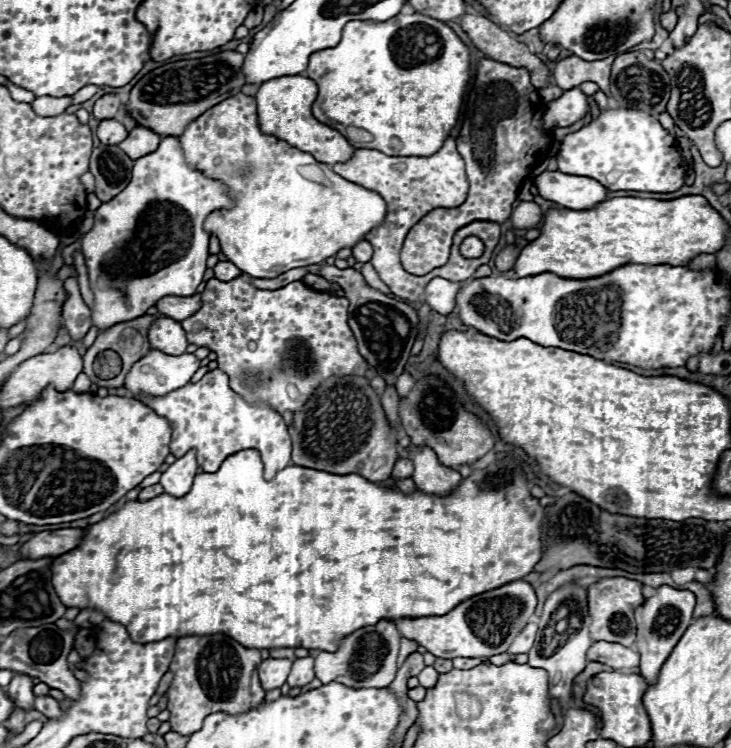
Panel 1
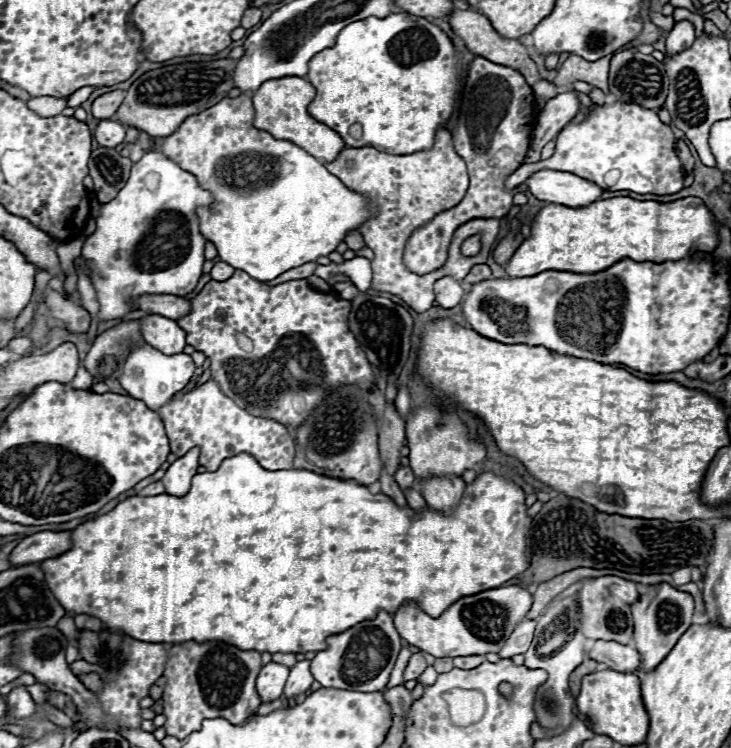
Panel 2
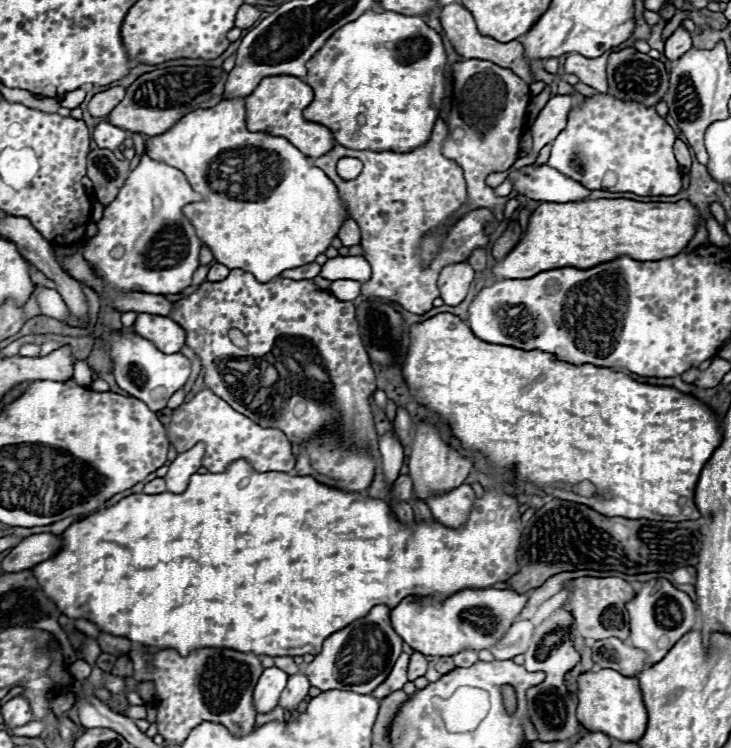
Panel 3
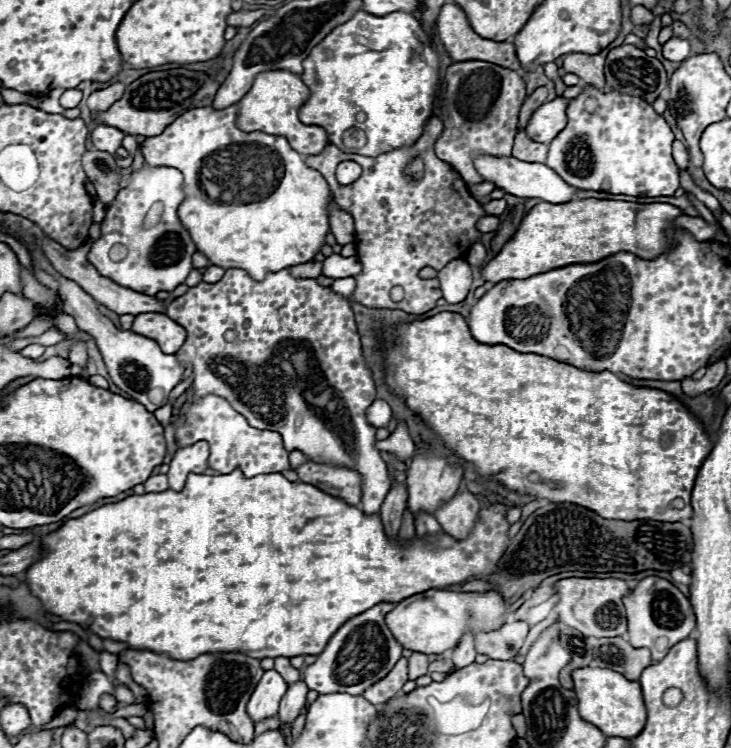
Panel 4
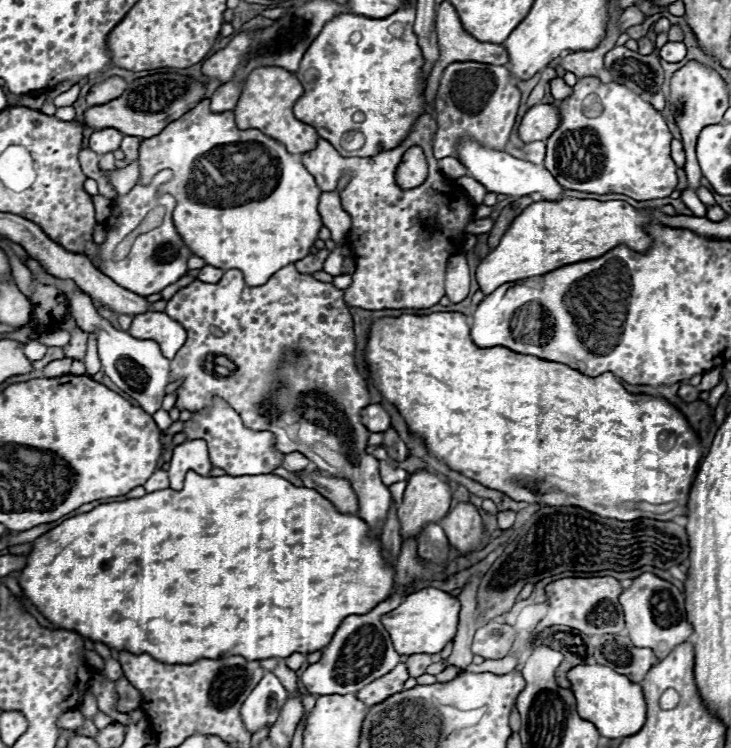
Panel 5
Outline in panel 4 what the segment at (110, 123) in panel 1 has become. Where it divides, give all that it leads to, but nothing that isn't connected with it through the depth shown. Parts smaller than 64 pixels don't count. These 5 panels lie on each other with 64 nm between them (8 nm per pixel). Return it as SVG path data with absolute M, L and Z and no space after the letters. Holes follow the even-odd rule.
M96 126L90 134L92 138L92 144L96 150L102 150L102 152L110 152L110 154L116 154L116 150L122 146L122 140L124 140L124 132L118 130L118 128L112 128L112 126Z

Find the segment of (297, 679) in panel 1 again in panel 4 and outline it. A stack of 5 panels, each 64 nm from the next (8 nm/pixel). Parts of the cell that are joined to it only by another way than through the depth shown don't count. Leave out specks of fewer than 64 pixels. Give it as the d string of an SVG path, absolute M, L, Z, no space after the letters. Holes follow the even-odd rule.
M296 680L288 686L286 694L282 696L282 702L280 702L280 730L282 732L288 732L290 730L290 724L292 720L300 714L300 710L306 706L306 694L308 694L308 688L306 688L306 682L304 680Z

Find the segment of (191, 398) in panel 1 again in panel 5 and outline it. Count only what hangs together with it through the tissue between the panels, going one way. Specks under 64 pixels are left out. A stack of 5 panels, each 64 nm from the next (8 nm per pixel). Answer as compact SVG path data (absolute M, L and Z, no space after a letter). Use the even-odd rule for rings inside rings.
M214 398L208 408L192 412L192 418L186 420L184 430L186 440L206 440L210 450L210 462L214 468L222 468L226 474L236 476L256 476L270 474L280 468L284 454L274 450L272 432L254 432L242 424L242 418L222 400Z

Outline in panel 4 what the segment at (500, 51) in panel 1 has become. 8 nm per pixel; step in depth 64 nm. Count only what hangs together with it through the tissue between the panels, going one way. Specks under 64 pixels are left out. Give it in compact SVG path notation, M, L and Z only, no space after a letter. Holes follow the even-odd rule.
M444 4L444 6L442 6L440 16L438 16L438 34L440 34L440 40L442 40L444 48L448 50L450 58L452 58L452 62L464 62L464 60L484 60L484 62L492 62L492 64L498 64L498 66L504 66L504 68L516 70L520 76L524 76L524 74L526 74L526 70L518 64L518 56L516 56L514 42L512 42L512 40L510 40L510 42L494 42L494 40L480 38L480 36L472 30L472 26L470 26L470 22L468 22L468 18L466 18L464 10L462 10L460 6L456 6L456 4Z

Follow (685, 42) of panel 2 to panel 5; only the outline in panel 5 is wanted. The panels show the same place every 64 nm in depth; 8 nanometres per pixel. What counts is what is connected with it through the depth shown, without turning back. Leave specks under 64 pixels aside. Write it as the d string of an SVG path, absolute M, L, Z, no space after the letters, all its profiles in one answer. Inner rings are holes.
M666 42L660 50L660 58L664 62L680 62L686 56L686 44L684 42Z

